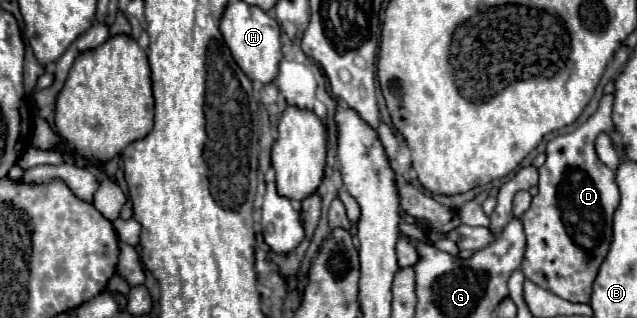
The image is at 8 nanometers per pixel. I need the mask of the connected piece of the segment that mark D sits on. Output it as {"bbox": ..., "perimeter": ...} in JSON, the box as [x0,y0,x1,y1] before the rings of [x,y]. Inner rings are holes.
{"bbox":[522,96,620,302],"perimeter":[[[604,96],[600,100],[600,108],[594,116],[590,116],[582,126],[578,126],[570,134],[560,134],[552,138],[546,146],[546,162],[538,168],[540,172],[540,184],[538,194],[532,198],[530,208],[526,214],[522,214],[522,224],[526,232],[526,254],[522,262],[522,272],[528,280],[538,284],[544,290],[554,292],[556,296],[568,300],[568,302],[590,302],[592,296],[592,284],[598,276],[600,264],[604,262],[610,242],[612,242],[612,218],[614,210],[620,204],[620,192],[616,186],[614,172],[604,166],[596,152],[594,152],[594,140],[600,132],[612,132],[614,124],[610,122],[610,96]]]}

